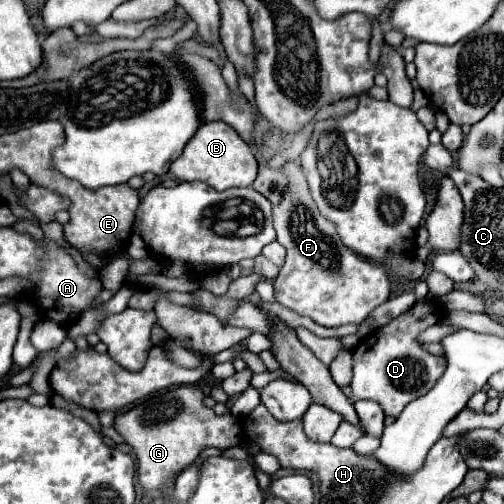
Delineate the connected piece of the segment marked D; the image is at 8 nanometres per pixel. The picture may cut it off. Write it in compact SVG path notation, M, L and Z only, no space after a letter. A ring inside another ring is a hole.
M440 302L414 304L408 312L400 314L388 326L366 336L352 350L352 360L354 360L354 376L350 382L352 402L360 398L376 400L382 404L388 416L396 418L408 402L412 402L418 396L424 396L442 376L446 364L442 362L442 356L428 354L422 348L422 344L410 336L420 336L420 332L424 332L428 326L436 322L442 322L442 318L444 318L444 306Z

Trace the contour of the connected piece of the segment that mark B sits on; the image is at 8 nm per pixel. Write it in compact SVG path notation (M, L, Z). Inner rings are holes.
M204 122L194 138L186 144L182 156L172 164L170 172L178 180L200 180L214 190L228 190L234 186L252 186L258 172L258 162L250 146L238 136L234 128L224 122Z

